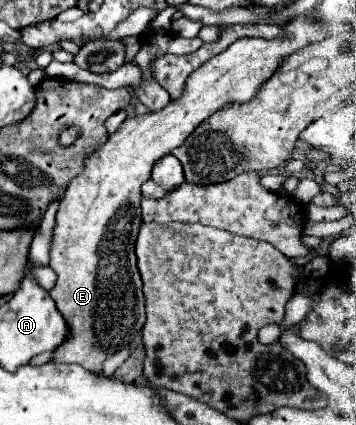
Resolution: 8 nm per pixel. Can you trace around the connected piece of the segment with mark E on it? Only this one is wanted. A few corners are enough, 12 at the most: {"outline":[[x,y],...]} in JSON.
{"outline":[[329,34],[239,38],[127,118],[61,200],[51,362],[103,374],[137,338],[141,184],[227,102]]}

